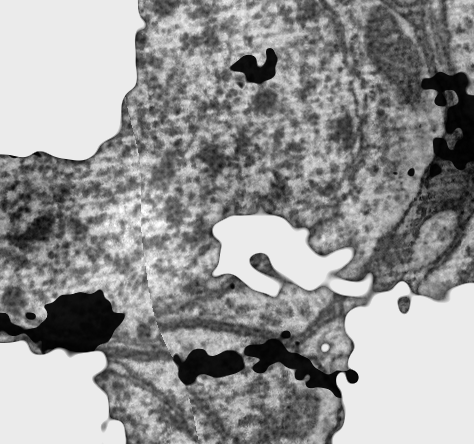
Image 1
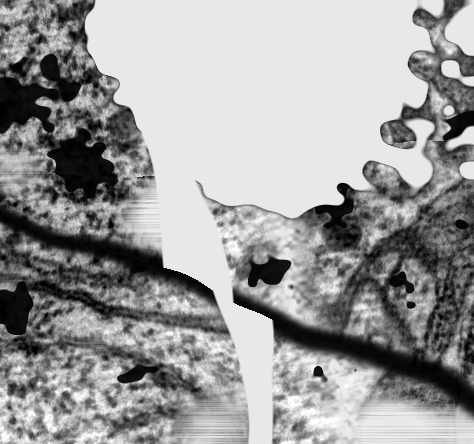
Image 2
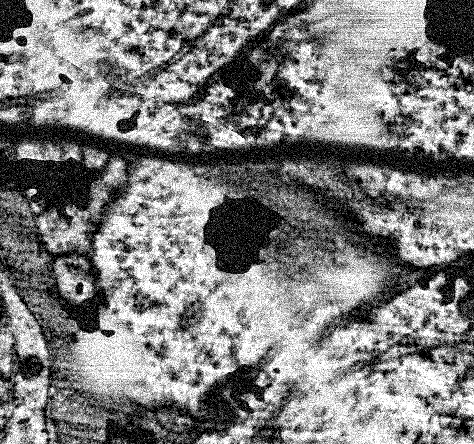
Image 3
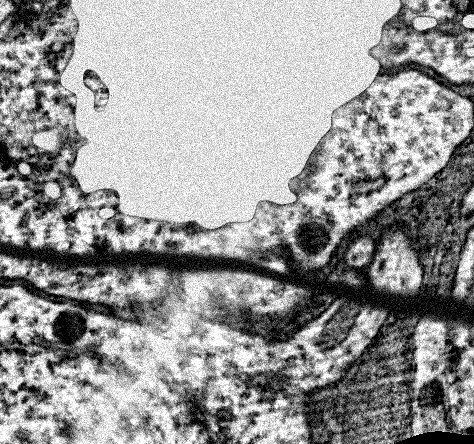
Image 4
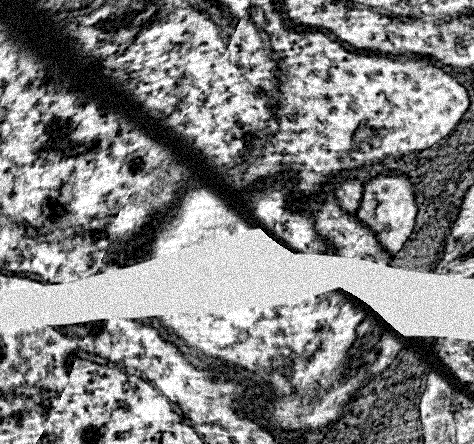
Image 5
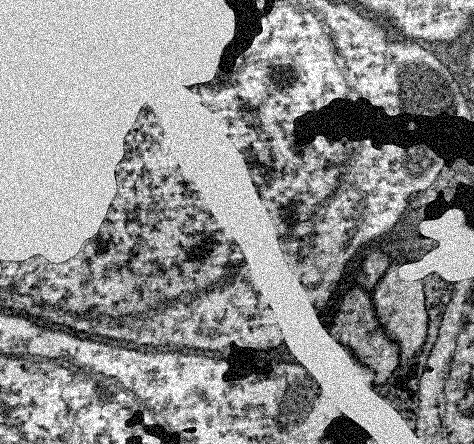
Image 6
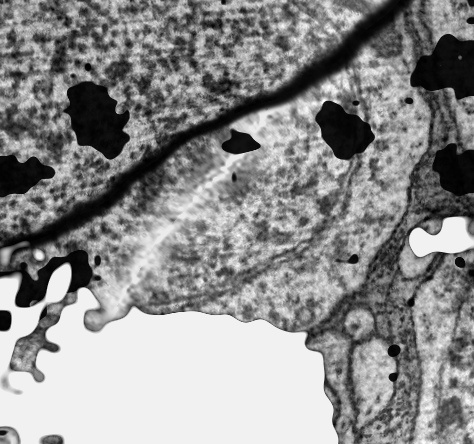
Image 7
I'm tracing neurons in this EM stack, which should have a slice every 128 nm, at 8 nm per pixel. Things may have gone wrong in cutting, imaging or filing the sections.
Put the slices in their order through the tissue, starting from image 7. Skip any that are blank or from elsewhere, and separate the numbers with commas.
7, 1, 6, 2, 4, 5, 3

